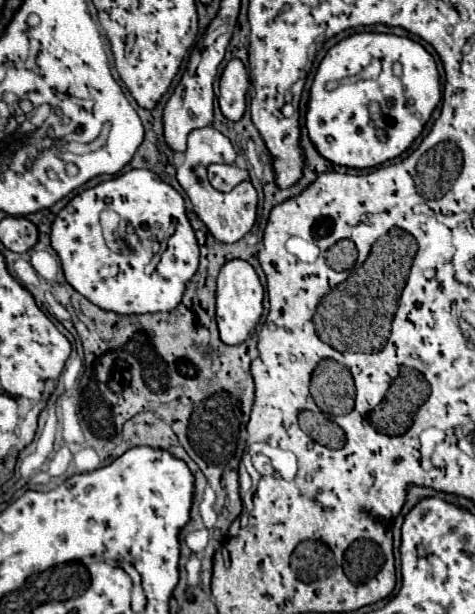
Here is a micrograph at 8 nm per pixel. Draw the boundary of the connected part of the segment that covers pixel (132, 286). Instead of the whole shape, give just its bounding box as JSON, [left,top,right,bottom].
[51,169,199,315]

